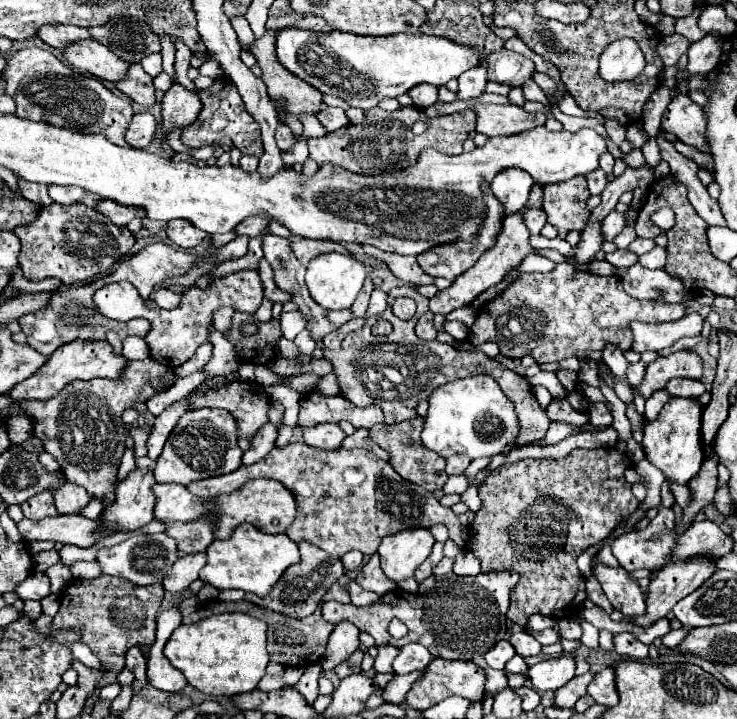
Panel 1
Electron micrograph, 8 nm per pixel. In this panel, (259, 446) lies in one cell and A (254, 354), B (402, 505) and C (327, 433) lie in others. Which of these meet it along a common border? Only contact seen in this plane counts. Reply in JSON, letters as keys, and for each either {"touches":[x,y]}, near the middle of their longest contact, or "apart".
{"A":"apart","B":{"touches":[261,460]},"C":"apart"}

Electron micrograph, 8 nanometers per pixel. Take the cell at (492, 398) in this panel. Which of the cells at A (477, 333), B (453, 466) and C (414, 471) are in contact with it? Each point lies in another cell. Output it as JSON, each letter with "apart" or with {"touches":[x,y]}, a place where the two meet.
{"A":"apart","B":{"touches":[460,454]},"C":{"touches":[426,446]}}

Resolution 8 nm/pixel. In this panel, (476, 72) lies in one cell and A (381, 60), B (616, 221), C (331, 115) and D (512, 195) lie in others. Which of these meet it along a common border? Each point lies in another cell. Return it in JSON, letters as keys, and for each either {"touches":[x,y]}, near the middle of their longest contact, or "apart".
{"A":{"touches":[470,68]},"B":"apart","C":"apart","D":"apart"}

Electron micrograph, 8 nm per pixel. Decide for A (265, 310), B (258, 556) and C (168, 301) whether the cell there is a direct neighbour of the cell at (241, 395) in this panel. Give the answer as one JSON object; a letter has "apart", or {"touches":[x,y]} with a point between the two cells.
{"A":"apart","B":"apart","C":"apart"}

